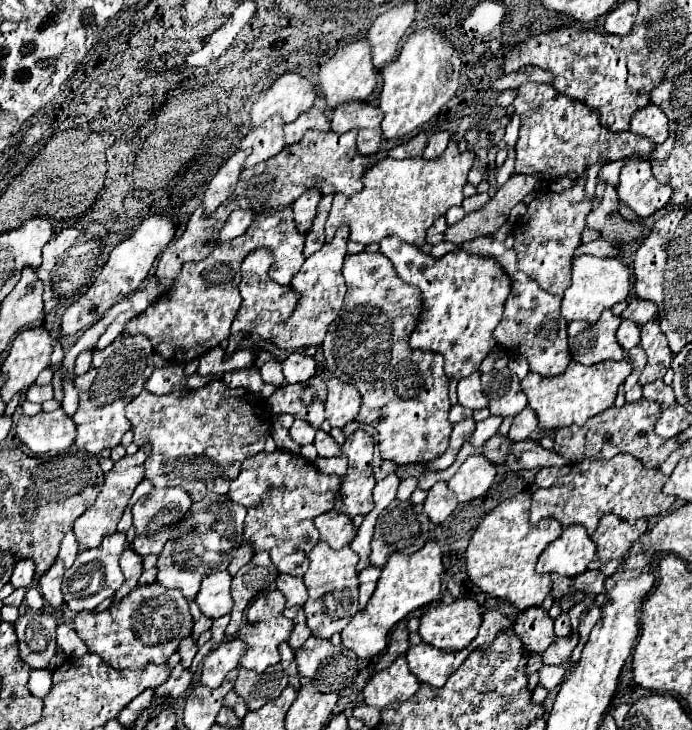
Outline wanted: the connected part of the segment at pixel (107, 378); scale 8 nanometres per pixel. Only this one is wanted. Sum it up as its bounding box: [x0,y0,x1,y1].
[73,333,155,455]

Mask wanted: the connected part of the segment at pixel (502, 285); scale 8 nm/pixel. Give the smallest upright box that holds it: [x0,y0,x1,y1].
[379,237,509,379]

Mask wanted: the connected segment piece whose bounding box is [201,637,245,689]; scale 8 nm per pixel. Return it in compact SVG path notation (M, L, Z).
M229 639L223 641L217 649L213 649L205 659L203 659L203 667L201 667L201 683L217 689L225 675L235 669L239 665L239 659L245 653L245 641L241 639Z

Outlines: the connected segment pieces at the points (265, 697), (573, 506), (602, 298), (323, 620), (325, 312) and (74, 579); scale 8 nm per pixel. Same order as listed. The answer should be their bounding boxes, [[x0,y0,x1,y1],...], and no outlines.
[[235,663,289,711],[529,455,675,535],[561,255,631,323],[305,541,359,639],[273,225,349,349],[63,533,125,613]]

